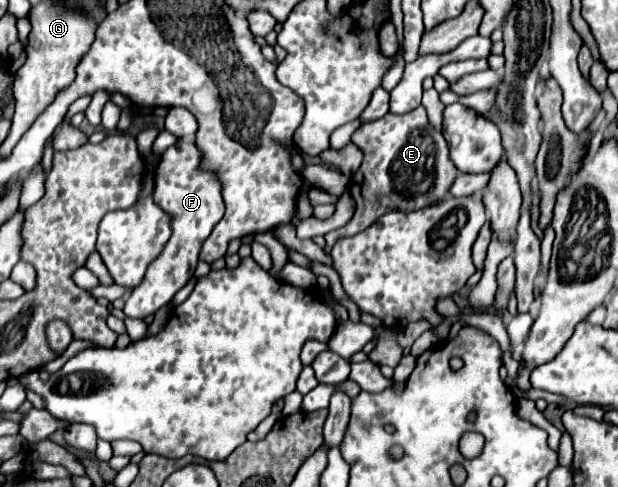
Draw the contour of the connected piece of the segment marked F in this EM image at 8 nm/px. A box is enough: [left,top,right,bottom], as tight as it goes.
[123,138,225,318]

